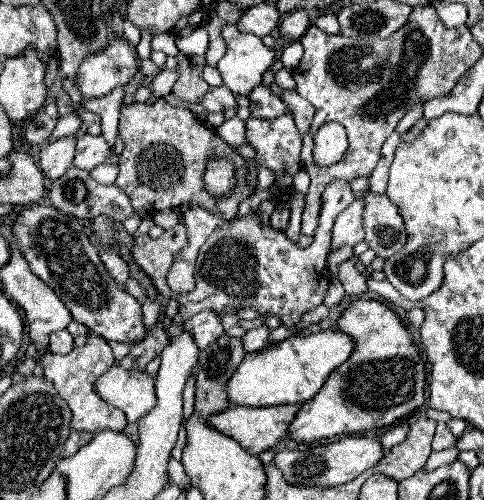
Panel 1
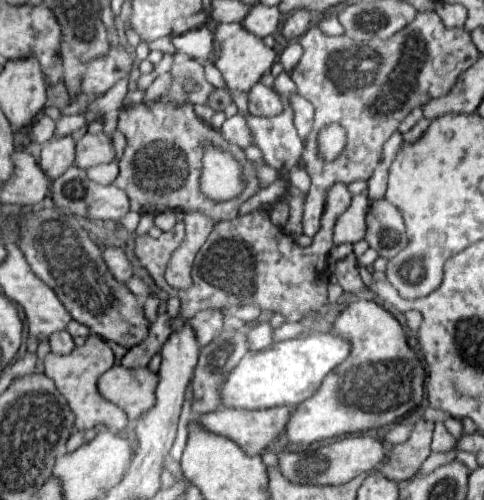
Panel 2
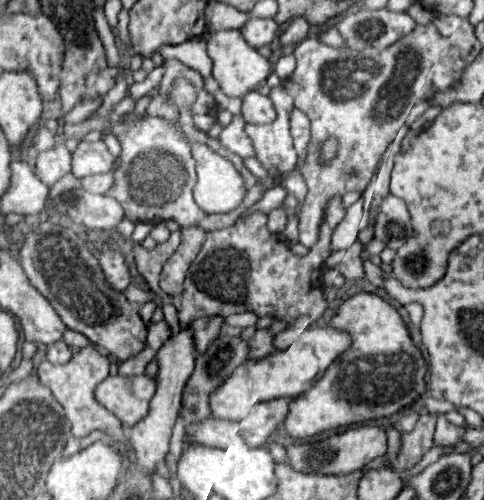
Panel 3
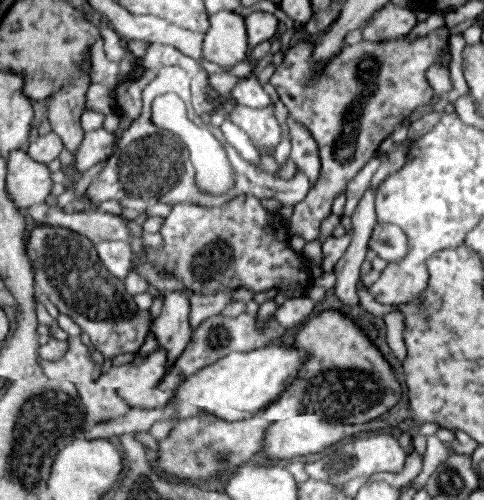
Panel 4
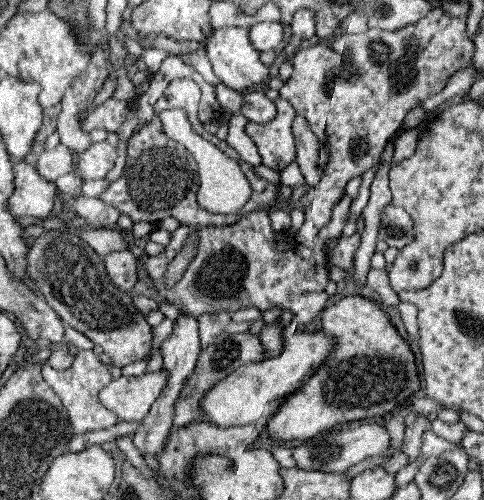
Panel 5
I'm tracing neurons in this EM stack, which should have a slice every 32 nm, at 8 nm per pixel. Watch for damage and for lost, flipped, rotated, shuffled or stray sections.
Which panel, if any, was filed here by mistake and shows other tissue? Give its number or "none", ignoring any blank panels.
none

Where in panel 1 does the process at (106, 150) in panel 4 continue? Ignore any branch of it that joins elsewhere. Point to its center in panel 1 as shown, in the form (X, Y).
(91, 151)

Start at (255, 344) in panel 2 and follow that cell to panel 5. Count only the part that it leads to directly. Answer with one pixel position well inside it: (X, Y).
(271, 338)

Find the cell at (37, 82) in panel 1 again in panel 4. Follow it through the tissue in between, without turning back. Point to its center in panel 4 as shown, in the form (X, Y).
(11, 117)

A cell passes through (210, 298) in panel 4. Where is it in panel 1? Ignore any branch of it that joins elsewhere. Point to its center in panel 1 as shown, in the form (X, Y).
(207, 327)

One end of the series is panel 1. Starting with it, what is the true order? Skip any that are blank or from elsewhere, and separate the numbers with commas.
1, 2, 3, 5, 4

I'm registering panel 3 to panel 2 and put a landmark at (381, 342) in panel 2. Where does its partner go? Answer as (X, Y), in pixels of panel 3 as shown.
(385, 333)

